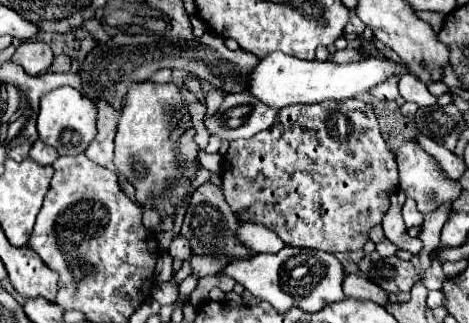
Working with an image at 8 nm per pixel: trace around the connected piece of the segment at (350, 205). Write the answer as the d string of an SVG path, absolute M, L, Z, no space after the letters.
M359 99L285 107L279 111L273 129L261 131L251 139L233 141L221 167L221 189L241 221L275 231L285 245L323 249L333 255L363 249L369 241L369 231L383 223L391 195L399 189L395 157L381 137L371 105Z

